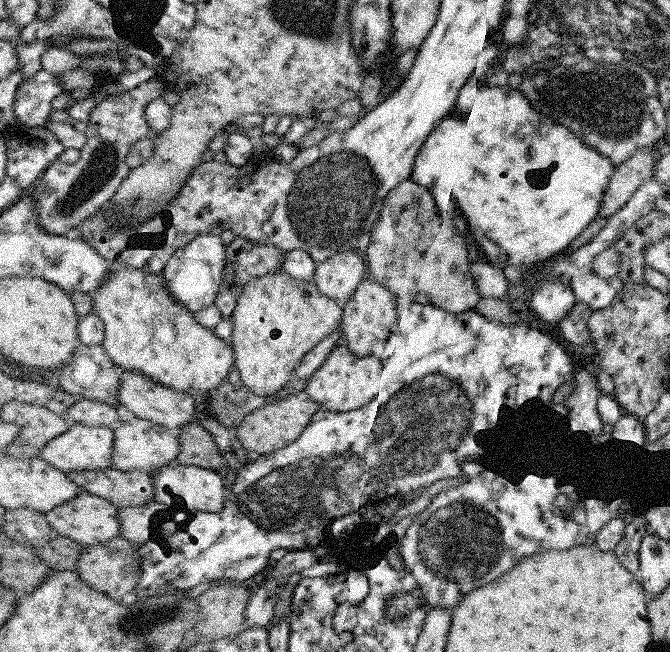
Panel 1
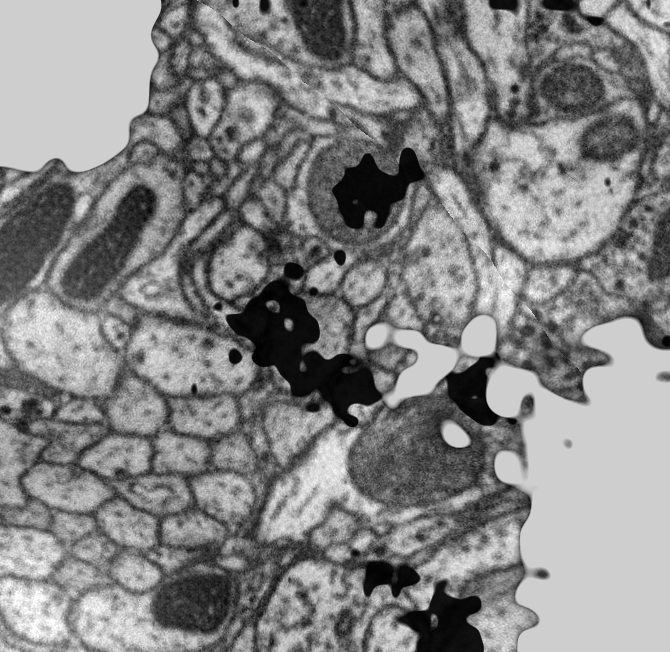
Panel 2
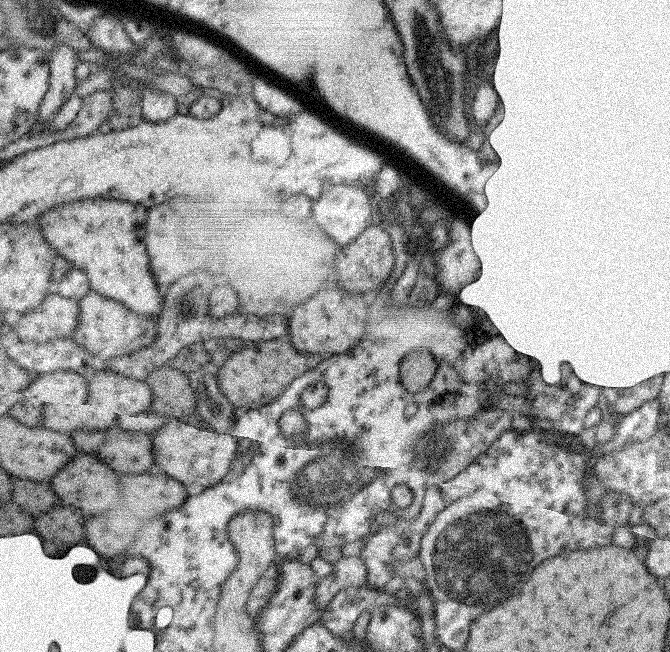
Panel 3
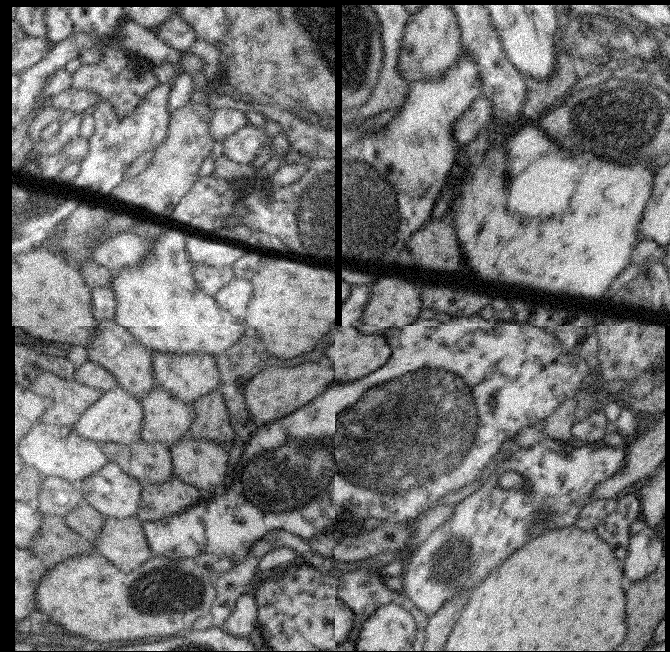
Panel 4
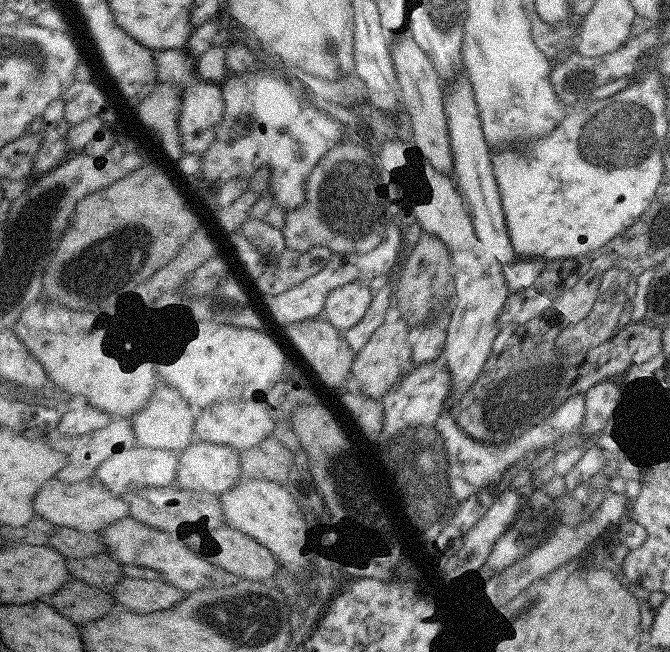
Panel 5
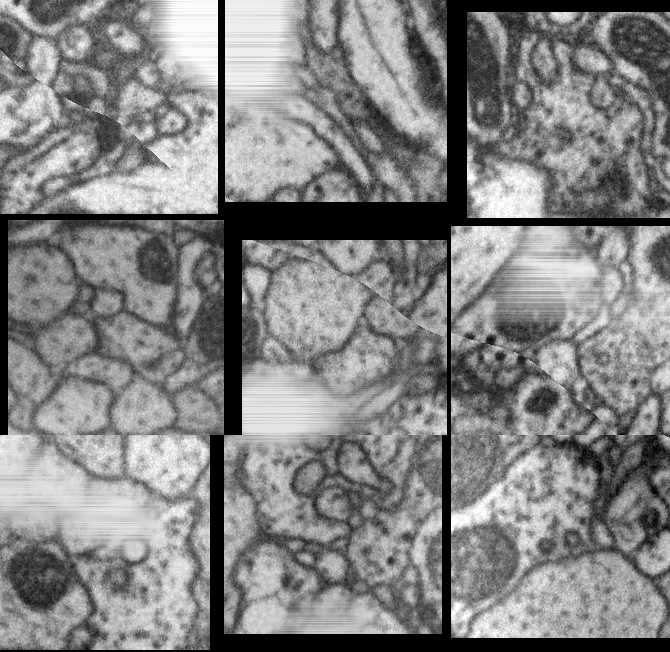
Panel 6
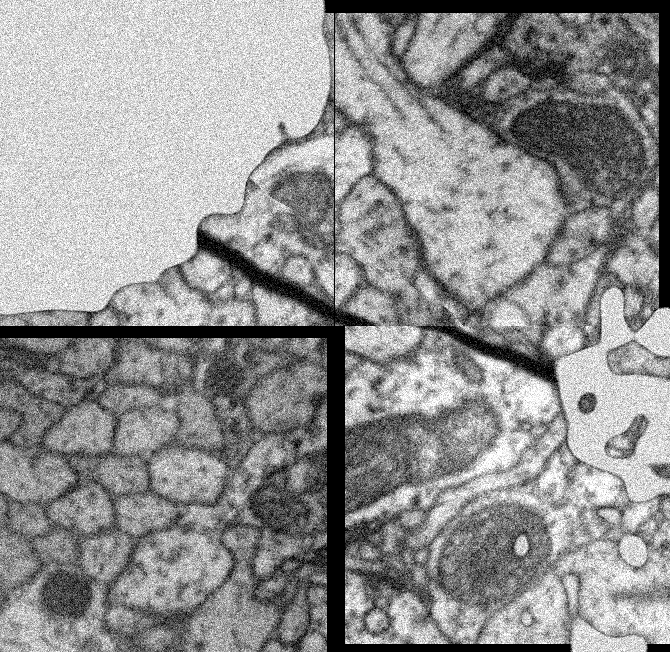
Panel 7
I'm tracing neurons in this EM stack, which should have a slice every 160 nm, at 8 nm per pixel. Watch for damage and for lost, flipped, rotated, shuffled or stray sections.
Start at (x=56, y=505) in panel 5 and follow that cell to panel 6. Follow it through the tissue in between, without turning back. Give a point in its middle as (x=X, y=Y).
(x=6, y=451)

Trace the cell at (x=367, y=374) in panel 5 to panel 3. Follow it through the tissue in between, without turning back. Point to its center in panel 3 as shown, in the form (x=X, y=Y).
(x=368, y=263)

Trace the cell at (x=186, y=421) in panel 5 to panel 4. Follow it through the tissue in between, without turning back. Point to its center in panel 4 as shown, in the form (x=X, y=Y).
(x=115, y=348)

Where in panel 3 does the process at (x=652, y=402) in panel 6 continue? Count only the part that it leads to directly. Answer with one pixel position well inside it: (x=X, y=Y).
(x=643, y=424)

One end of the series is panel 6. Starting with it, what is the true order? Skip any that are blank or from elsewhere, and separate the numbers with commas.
6, 3, 7, 1, 4, 2, 5

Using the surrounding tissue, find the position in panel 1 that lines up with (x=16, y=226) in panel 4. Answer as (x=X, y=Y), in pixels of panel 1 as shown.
(x=13, y=257)

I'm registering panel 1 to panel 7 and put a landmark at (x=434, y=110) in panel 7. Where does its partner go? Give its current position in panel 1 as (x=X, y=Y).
(x=455, y=109)

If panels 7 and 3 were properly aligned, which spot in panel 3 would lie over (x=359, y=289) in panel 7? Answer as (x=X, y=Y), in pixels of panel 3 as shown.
(x=367, y=236)

